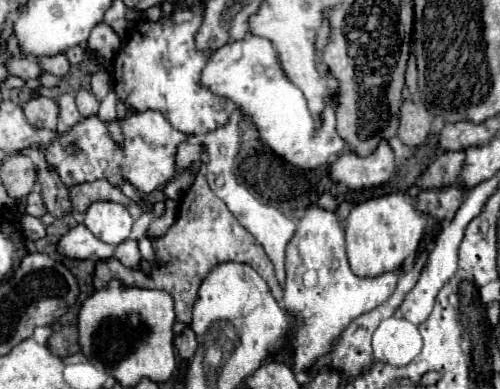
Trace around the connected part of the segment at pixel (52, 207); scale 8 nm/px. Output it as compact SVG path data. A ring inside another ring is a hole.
M50 169L38 171L38 183L40 183L42 201L50 215L64 217L66 213L70 213L72 207L68 199L68 187L64 187L64 183L60 181L60 177L54 171Z

